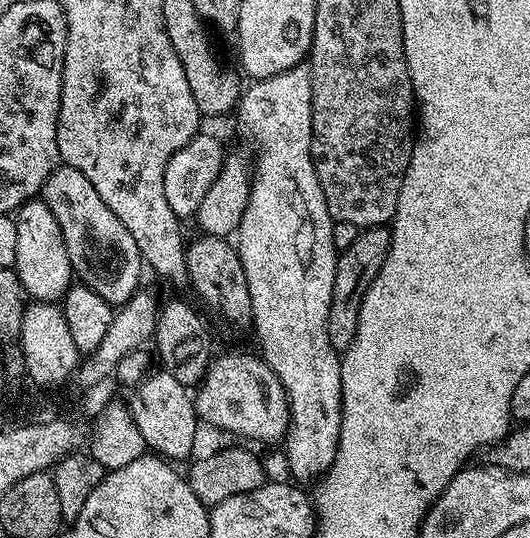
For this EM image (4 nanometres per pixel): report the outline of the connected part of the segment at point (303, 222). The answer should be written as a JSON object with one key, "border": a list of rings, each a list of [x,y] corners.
{"border":[[[305,65],[288,67],[275,77],[258,79],[244,88],[236,115],[237,123],[250,143],[253,184],[243,221],[237,226],[235,246],[251,293],[251,331],[257,334],[260,358],[273,370],[275,377],[279,377],[289,398],[289,430],[283,440],[289,471],[294,480],[316,481],[325,474],[331,461],[335,461],[339,449],[341,355],[327,337],[327,317],[339,252],[332,240],[333,218],[327,213],[327,201],[311,157],[312,88],[309,68]]]}

